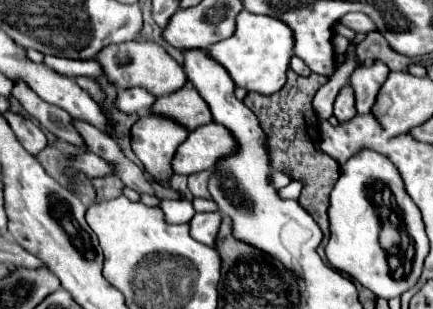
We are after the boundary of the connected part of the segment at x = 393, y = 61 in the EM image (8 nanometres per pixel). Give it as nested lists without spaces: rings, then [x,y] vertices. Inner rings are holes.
[[[377,31],[369,33],[365,37],[363,43],[357,45],[357,55],[359,55],[359,61],[363,59],[375,59],[375,61],[383,61],[391,71],[407,71],[407,67],[411,63],[415,63],[417,59],[409,59],[409,57],[403,57],[403,55],[397,55],[387,43],[385,43],[385,37]]]

